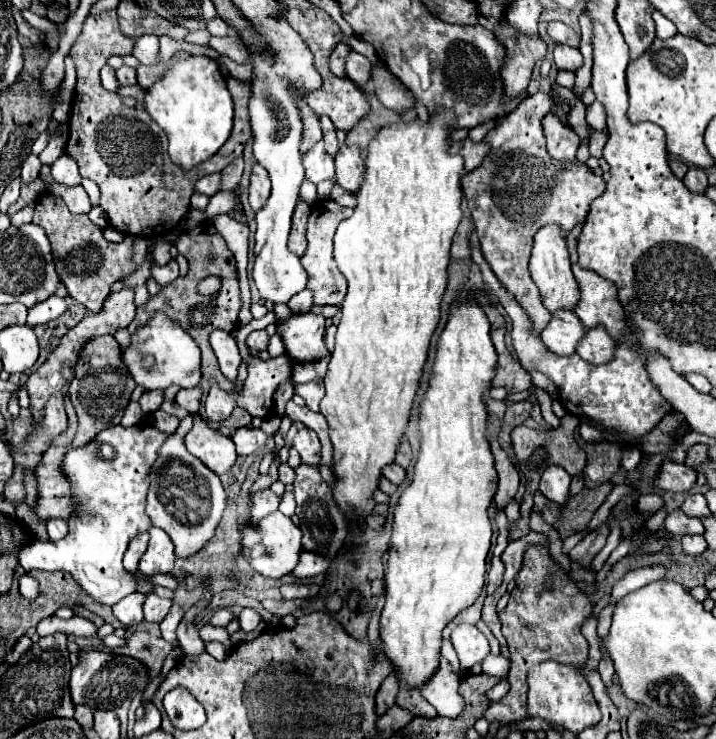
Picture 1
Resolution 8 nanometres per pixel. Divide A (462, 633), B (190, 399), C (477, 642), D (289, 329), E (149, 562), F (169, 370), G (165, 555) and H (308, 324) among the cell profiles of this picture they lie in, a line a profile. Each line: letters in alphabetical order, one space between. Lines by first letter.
A C
B
D H
E G
F

